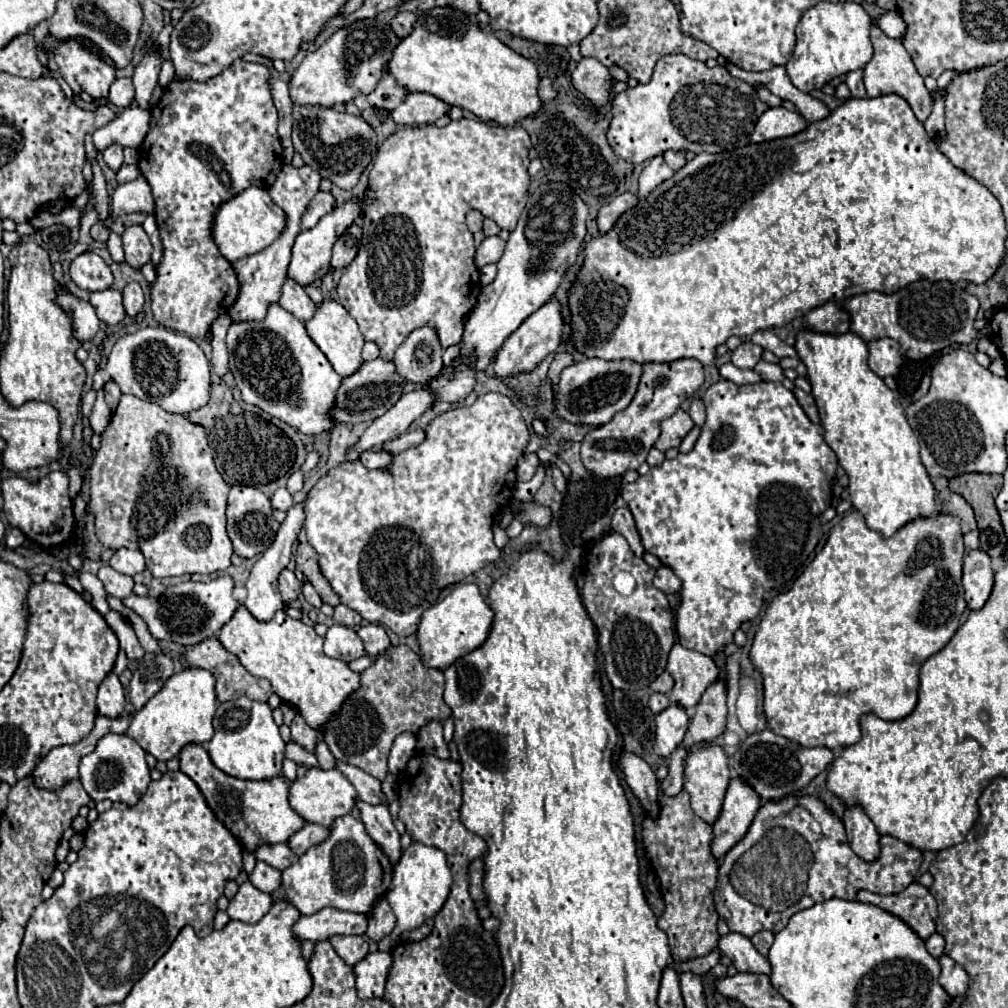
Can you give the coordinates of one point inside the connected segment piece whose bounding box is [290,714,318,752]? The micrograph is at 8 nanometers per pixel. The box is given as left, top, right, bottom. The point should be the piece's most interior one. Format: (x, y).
(302, 733)

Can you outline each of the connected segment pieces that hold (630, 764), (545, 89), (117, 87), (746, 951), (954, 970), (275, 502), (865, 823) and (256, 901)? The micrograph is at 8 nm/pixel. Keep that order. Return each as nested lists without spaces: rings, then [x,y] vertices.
[[[622,750],[618,756],[618,768],[624,774],[626,784],[632,788],[634,796],[640,800],[640,804],[646,808],[648,816],[656,816],[658,812],[658,780],[652,768],[644,762],[644,758]]]
[[[542,78],[540,84],[538,84],[538,98],[540,100],[550,100],[556,96],[556,90],[552,88],[552,82],[550,78]]]
[[[118,78],[114,80],[114,84],[110,86],[110,94],[108,100],[118,106],[118,108],[128,108],[134,102],[134,86],[132,86],[132,78]]]
[[[730,932],[718,940],[720,952],[728,956],[732,962],[736,962],[738,972],[752,972],[752,974],[770,974],[770,962],[764,958],[746,938],[744,934]]]
[[[946,954],[940,956],[938,962],[940,962],[940,968],[942,968],[940,978],[938,978],[940,984],[942,984],[942,988],[944,988],[952,998],[966,994],[968,984],[970,984],[968,972],[966,972],[960,964],[956,964],[950,956],[946,956]]]
[[[278,488],[270,500],[272,500],[272,506],[278,510],[288,510],[292,506],[292,494],[286,488]]]
[[[860,804],[846,806],[844,826],[846,826],[846,834],[852,850],[864,860],[874,860],[880,852],[880,846],[878,846],[880,834],[874,822],[864,814]]]
[[[246,880],[244,884],[238,886],[238,892],[230,900],[230,906],[226,912],[232,920],[252,924],[252,922],[260,920],[268,912],[270,906],[272,906],[272,896],[260,892],[256,886],[250,884],[250,880]]]

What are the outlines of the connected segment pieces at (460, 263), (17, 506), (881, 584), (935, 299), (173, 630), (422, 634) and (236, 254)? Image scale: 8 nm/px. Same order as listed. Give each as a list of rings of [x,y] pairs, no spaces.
[[[460,118],[460,120],[450,120],[450,124],[446,124],[444,128],[438,128],[436,124],[428,124],[428,126],[410,126],[410,128],[396,130],[378,148],[372,170],[370,170],[370,176],[368,176],[368,188],[366,188],[366,194],[364,194],[364,226],[362,226],[364,236],[362,236],[362,244],[360,244],[360,250],[358,250],[356,258],[352,260],[352,264],[344,268],[344,274],[338,282],[338,296],[340,296],[342,306],[358,322],[360,332],[364,334],[364,340],[374,342],[380,348],[380,356],[384,360],[392,360],[396,348],[406,340],[406,336],[412,330],[416,330],[420,326],[434,326],[444,348],[460,342],[462,330],[464,330],[462,318],[466,318],[468,312],[472,312],[472,308],[476,306],[478,294],[480,294],[480,272],[474,264],[474,240],[472,240],[472,232],[468,232],[468,228],[466,228],[466,214],[468,214],[468,210],[476,209],[483,213],[485,218],[494,220],[502,230],[511,232],[516,228],[520,212],[524,210],[524,206],[528,202],[528,188],[530,188],[528,150],[530,150],[530,146],[532,146],[530,136],[522,126],[500,126],[496,122]]]
[[[60,470],[50,472],[38,484],[32,484],[24,478],[6,478],[2,480],[2,496],[4,496],[4,512],[12,528],[20,528],[30,540],[36,544],[50,548],[56,544],[64,544],[74,532],[74,514],[72,500],[68,496],[68,476]]]
[[[850,512],[846,514],[832,530],[828,536],[828,542],[824,544],[824,548],[816,554],[816,558],[812,560],[812,564],[804,570],[804,574],[794,582],[794,586],[776,596],[764,616],[762,622],[758,626],[758,632],[754,636],[754,644],[750,650],[750,658],[754,662],[754,666],[762,672],[764,676],[764,714],[768,718],[768,728],[772,728],[776,734],[796,740],[806,748],[812,746],[826,746],[826,748],[846,748],[856,744],[862,738],[860,732],[860,716],[868,714],[868,712],[876,712],[876,716],[880,716],[882,720],[902,720],[906,718],[918,700],[918,686],[920,686],[920,666],[936,652],[940,652],[950,638],[954,636],[954,632],[960,626],[958,616],[964,612],[966,608],[966,600],[964,600],[964,588],[962,588],[962,558],[964,558],[966,550],[962,544],[962,528],[960,528],[960,518],[950,514],[950,512],[940,512],[936,516],[918,516],[912,522],[904,524],[894,536],[884,538],[880,532],[874,532],[866,526],[864,518],[860,512]]]
[[[920,280],[920,282],[914,282],[894,294],[882,294],[882,292],[856,294],[850,300],[846,300],[842,306],[852,316],[852,328],[850,328],[852,332],[862,336],[866,342],[874,342],[878,338],[894,338],[900,342],[902,356],[906,356],[910,360],[922,360],[934,352],[940,352],[942,348],[970,344],[974,338],[982,336],[982,332],[974,330],[974,316],[978,314],[978,298],[968,294],[962,284]]]
[[[220,576],[210,582],[182,582],[168,586],[162,596],[156,600],[150,596],[128,596],[124,604],[134,610],[148,626],[148,632],[156,636],[158,642],[174,642],[184,648],[192,648],[202,640],[220,632],[220,628],[232,618],[236,612],[236,598],[232,596],[234,578]]]
[[[460,584],[456,586],[444,600],[430,606],[418,626],[418,642],[422,650],[422,660],[430,668],[446,670],[460,656],[476,650],[484,644],[490,634],[494,620],[494,612],[486,598],[480,594],[476,584]]]
[[[246,188],[232,200],[224,202],[214,218],[214,240],[222,252],[222,256],[230,262],[236,262],[244,256],[262,252],[268,248],[286,228],[286,214],[280,206],[276,206],[266,188]]]

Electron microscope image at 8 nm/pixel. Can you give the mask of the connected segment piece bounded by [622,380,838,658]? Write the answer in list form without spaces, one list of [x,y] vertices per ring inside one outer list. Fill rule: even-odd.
[[[720,380],[712,384],[704,396],[704,406],[706,406],[706,422],[702,426],[702,434],[694,448],[688,454],[678,454],[674,460],[664,460],[660,466],[650,468],[646,476],[640,476],[632,484],[624,484],[622,488],[622,498],[626,500],[630,512],[634,514],[636,528],[642,538],[642,546],[646,552],[654,554],[664,566],[672,568],[674,574],[682,580],[680,588],[680,608],[676,612],[676,634],[678,642],[694,652],[714,656],[716,652],[724,650],[726,644],[734,640],[734,632],[742,626],[746,620],[754,620],[760,614],[762,608],[762,596],[768,588],[784,586],[796,572],[798,568],[808,560],[808,556],[814,552],[816,544],[822,538],[822,526],[820,526],[820,516],[828,508],[828,496],[830,496],[830,482],[834,478],[838,458],[834,450],[824,442],[824,428],[820,424],[812,424],[804,410],[800,408],[798,400],[790,390],[786,390],[780,382],[758,382],[758,384],[744,384],[738,386],[730,380]]]

